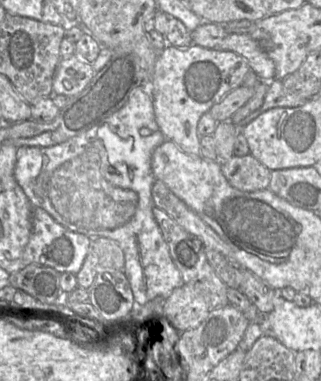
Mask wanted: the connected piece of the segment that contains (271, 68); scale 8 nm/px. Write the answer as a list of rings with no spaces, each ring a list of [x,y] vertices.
[[[228,34],[216,47],[242,56],[261,81],[275,79],[275,65],[263,48],[249,34]]]

